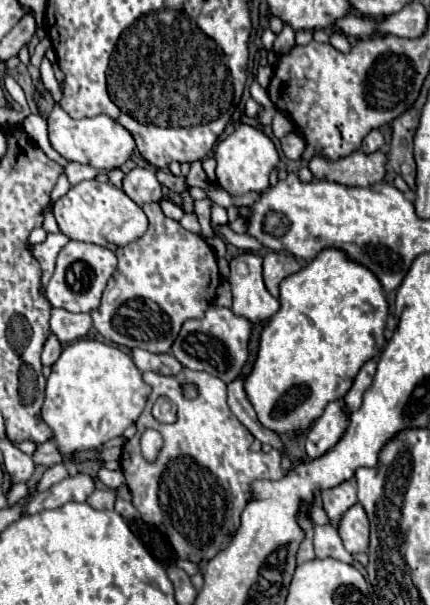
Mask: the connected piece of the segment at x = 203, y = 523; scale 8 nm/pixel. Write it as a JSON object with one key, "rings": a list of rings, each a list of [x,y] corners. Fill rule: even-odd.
{"rings":[[[183,368],[177,376],[143,372],[143,380],[153,392],[137,420],[137,434],[123,446],[121,470],[127,478],[133,506],[139,516],[167,534],[179,558],[201,564],[229,546],[229,540],[239,528],[239,510],[235,502],[243,502],[245,508],[251,500],[253,480],[279,480],[285,476],[281,470],[281,456],[277,450],[271,450],[269,454],[251,452],[249,446],[253,436],[233,412],[229,412],[227,384],[221,378]],[[185,384],[197,388],[195,398],[185,398]],[[159,396],[167,396],[177,404],[179,418],[175,424],[159,424],[151,416],[151,406]],[[147,428],[155,428],[165,440],[163,450],[153,464],[145,462],[139,448],[141,434]]]}

